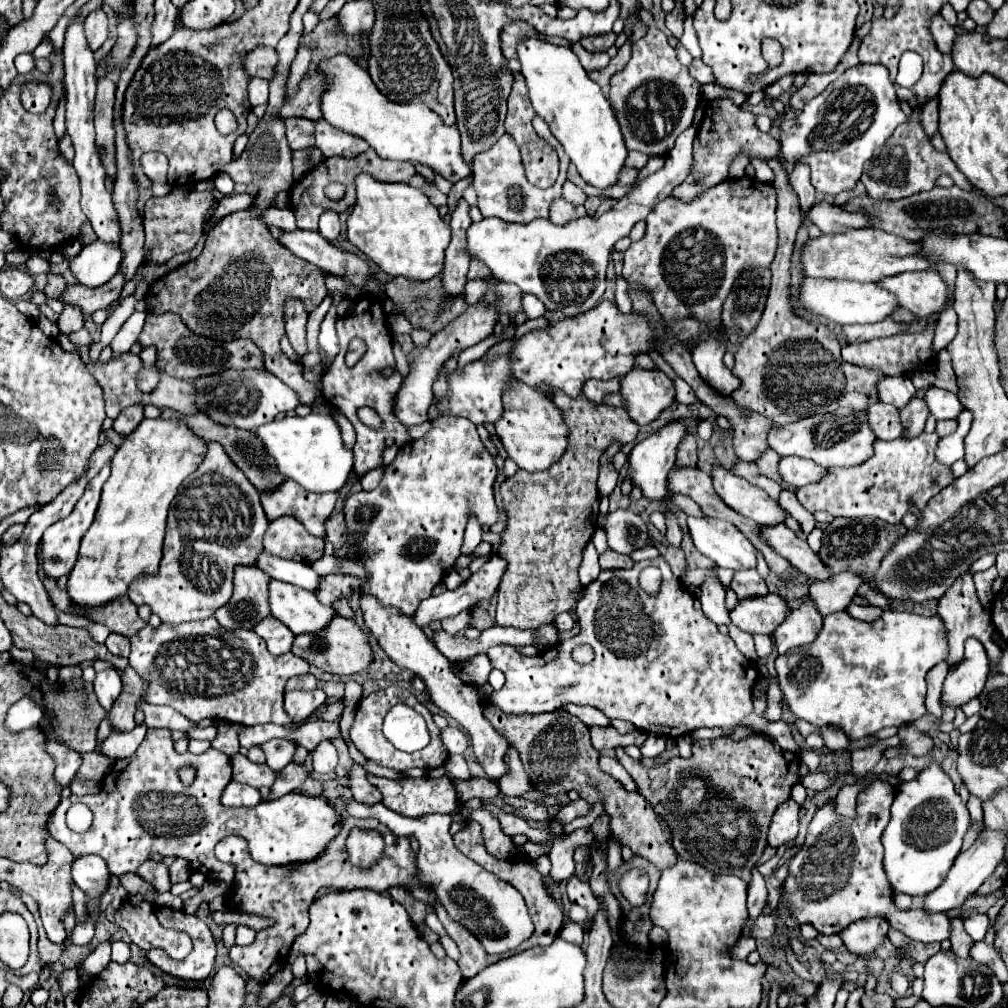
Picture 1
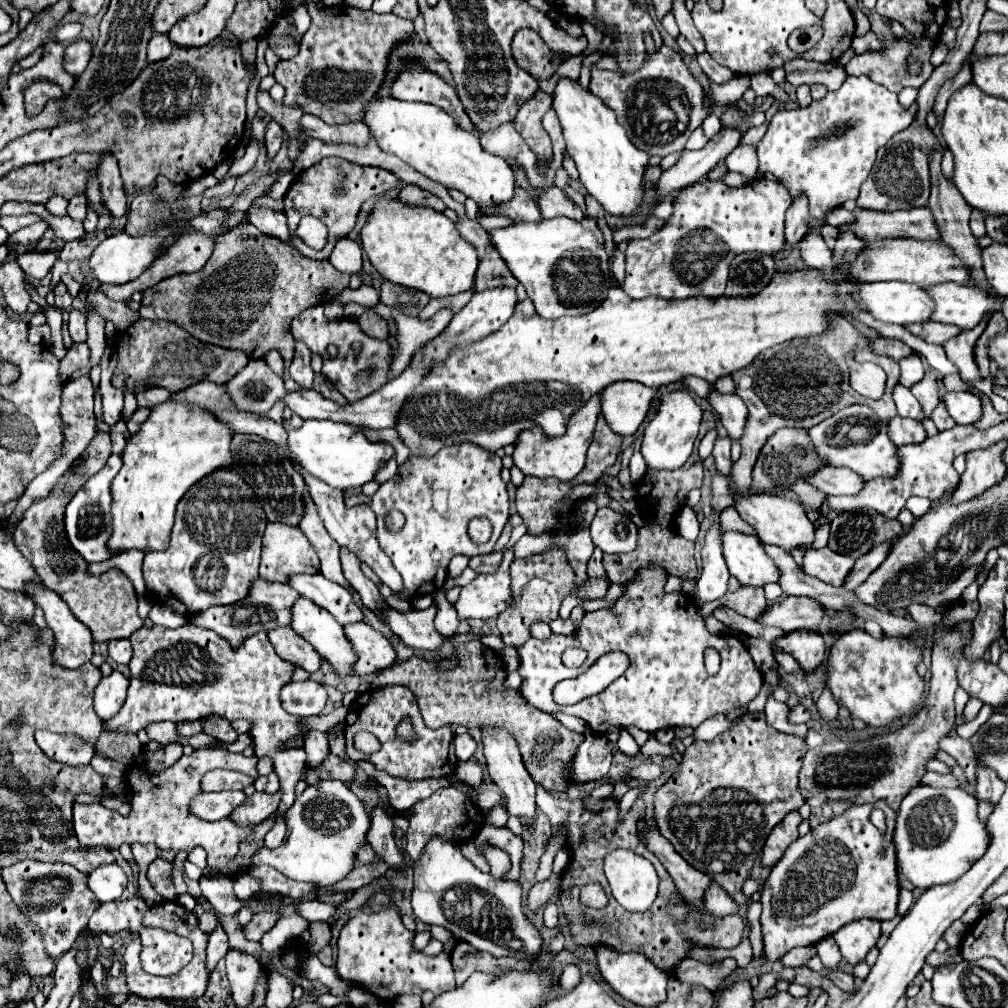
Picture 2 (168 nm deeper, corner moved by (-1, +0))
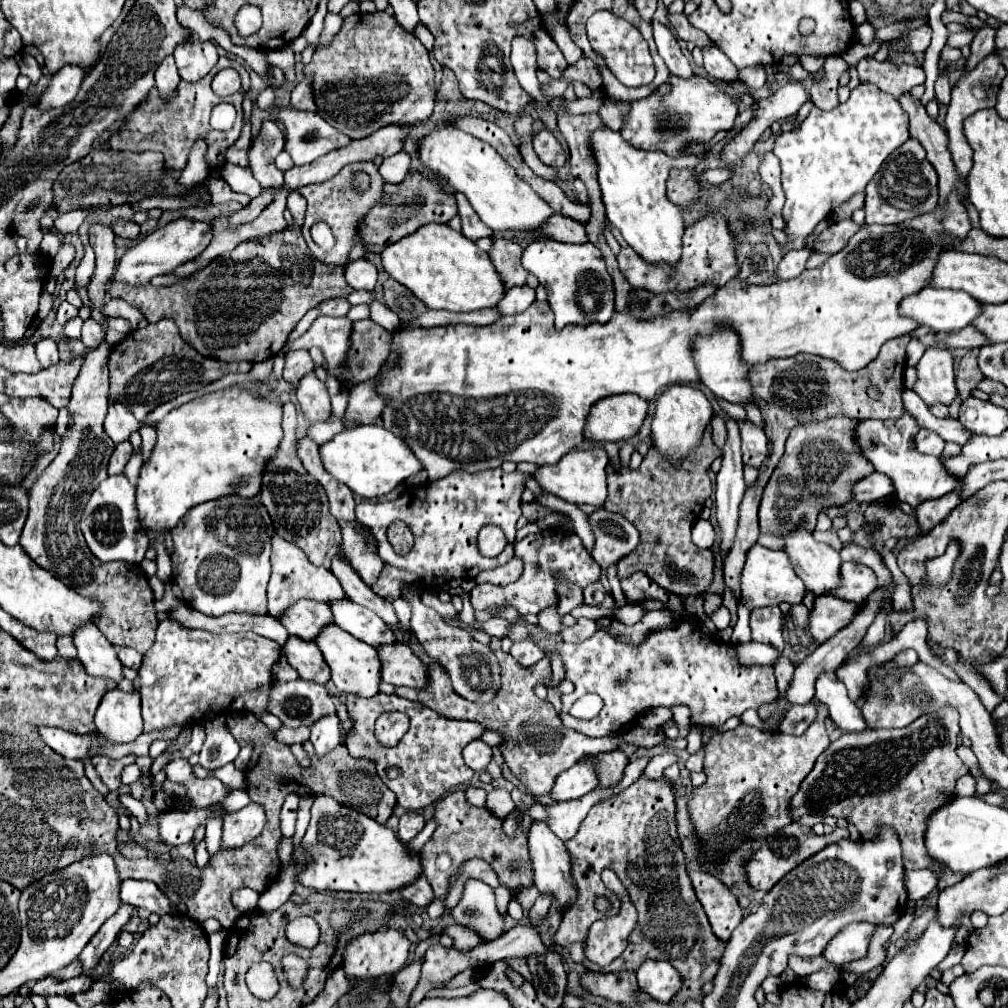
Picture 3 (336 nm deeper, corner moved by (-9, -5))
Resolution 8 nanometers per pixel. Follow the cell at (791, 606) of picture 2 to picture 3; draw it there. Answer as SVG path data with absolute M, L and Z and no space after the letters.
M824 595L814 601L814 607L808 615L808 627L804 627L804 633L814 639L816 643L822 643L830 639L842 625L850 623L850 617L854 617L854 609L858 605L850 601L842 601L834 595Z

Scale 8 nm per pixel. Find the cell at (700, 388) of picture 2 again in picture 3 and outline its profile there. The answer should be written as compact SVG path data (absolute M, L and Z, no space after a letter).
M716 399L716 401L718 401L718 405L720 405L732 419L746 419L746 411L744 411L740 405L728 403L728 401L724 401L724 399Z

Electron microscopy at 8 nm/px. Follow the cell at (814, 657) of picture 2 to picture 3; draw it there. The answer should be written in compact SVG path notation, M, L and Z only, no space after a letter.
M826 671L816 679L816 699L828 707L832 721L840 729L852 733L866 729L862 711L848 699L846 687L842 681L838 681L834 671Z

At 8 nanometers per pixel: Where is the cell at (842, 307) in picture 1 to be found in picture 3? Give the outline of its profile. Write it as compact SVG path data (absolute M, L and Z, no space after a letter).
M924 287L918 293L904 297L898 303L898 313L902 317L908 317L908 319L916 321L922 327L928 327L928 329L936 331L936 333L938 331L948 333L948 331L958 331L958 329L970 325L970 321L980 313L980 301L976 301L970 295L960 293L960 291L946 291L946 289Z

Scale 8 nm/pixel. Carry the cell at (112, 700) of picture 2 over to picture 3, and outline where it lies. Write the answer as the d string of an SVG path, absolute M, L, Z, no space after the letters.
M118 687L110 689L98 705L96 727L102 735L110 737L112 743L134 741L142 733L140 693L124 693Z

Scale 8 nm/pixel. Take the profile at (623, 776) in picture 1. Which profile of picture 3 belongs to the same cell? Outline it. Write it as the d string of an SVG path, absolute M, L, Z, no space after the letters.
M578 761L576 765L572 765L570 769L562 771L556 777L550 795L556 801L570 801L590 793L596 785L598 785L598 775L596 775L594 761Z

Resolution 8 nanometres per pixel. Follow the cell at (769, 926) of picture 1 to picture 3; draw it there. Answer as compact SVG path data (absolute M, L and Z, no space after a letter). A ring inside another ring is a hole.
M640 777L630 789L624 789L618 797L610 797L606 801L596 803L586 819L580 823L578 833L564 841L568 853L570 853L570 867L572 867L572 879L576 885L576 901L574 905L566 907L566 913L562 917L562 923L553 936L551 946L558 943L570 951L570 957L576 963L582 963L588 971L602 971L602 973L618 973L618 971L636 971L646 959L666 959L678 969L682 977L682 987L670 1001L672 1007L678 1007L690 999L702 1001L704 991L702 985L706 981L712 981L716 971L720 969L720 959L726 949L726 941L720 941L710 923L708 917L696 899L696 893L692 889L692 883L686 873L684 853L680 849L680 841L676 835L674 825L674 793L672 785L666 779L650 781L646 777ZM626 859L634 861L642 873L646 873L648 887L644 891L634 889L630 885L630 879L626 877ZM604 869L612 869L618 879L624 883L630 901L638 909L638 925L634 933L628 939L626 951L614 959L604 969L598 969L598 965L590 963L582 953L582 941L586 939L586 929L602 917L592 905L596 895L604 895L612 901L612 909L606 915L618 913L618 895L612 893L608 887L604 887L600 873Z

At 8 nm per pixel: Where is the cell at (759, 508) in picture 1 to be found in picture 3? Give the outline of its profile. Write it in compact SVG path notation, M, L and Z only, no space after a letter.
M802 523L782 535L784 551L796 571L816 597L840 585L840 555L832 547L818 543Z

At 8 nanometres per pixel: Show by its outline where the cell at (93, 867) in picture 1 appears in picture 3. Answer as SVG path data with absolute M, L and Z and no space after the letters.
M126 879L120 883L120 901L132 907L144 907L150 913L168 915L178 913L178 909L160 893L160 889L152 881Z

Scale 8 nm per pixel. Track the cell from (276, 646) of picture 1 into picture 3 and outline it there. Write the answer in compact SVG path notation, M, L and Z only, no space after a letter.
M289 636L282 652L288 663L300 673L302 679L326 685L330 679L330 667L326 665L320 649L314 641L302 641L296 636Z

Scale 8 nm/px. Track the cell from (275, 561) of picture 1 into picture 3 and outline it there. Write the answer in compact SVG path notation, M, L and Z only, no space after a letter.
M348 597L344 599L334 599L330 601L330 609L334 615L334 623L342 627L344 631L352 633L360 641L368 645L380 645L380 643L394 643L394 631L370 609L350 601Z

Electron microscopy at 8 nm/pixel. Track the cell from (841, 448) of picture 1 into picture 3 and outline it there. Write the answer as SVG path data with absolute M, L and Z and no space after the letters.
M904 413L902 419L888 419L888 421L864 419L854 429L854 441L860 447L862 457L874 465L874 471L890 477L898 499L912 507L958 489L958 479L950 477L948 473L942 473L942 465L938 465L936 457L922 455L914 449L910 437L914 437L916 431L918 425L914 425L914 419L908 413Z

